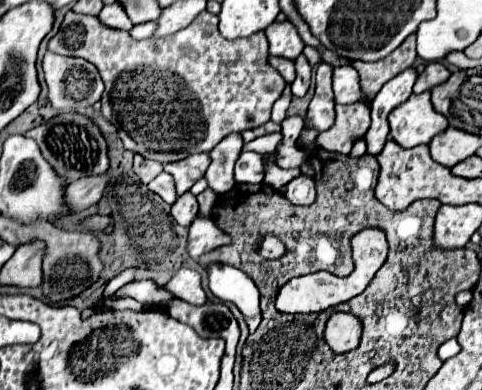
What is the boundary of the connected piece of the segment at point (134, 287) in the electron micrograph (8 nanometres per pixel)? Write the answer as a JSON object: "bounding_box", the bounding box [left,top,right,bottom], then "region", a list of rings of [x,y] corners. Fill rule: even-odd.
{"bounding_box":[122,280,174,306],"region":[[[140,280],[140,282],[128,284],[126,288],[122,288],[122,296],[124,294],[128,294],[134,300],[138,300],[142,304],[148,304],[148,306],[166,304],[166,302],[170,302],[174,298],[164,286],[158,286],[154,280]]]}

